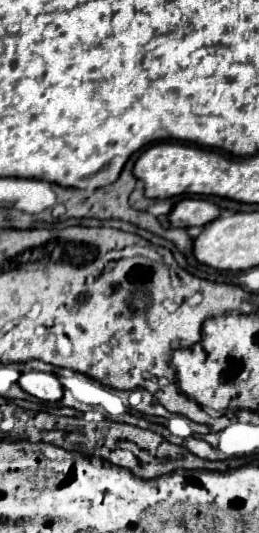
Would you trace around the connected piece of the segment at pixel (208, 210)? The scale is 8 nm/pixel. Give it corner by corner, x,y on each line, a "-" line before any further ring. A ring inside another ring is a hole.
184,198
180,200
170,212
170,224
174,228
188,228
188,226
206,226
220,216
220,206
200,198

